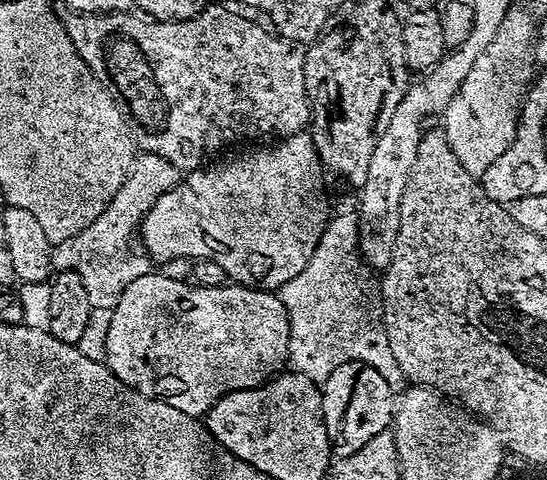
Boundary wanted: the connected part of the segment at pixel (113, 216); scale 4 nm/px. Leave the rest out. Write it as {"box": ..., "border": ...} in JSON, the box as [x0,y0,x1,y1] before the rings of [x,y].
{"box":[57,156,177,308],"border":[[[151,156],[147,166],[140,165],[128,178],[126,185],[119,190],[117,196],[113,196],[110,205],[107,206],[105,212],[101,216],[97,216],[97,220],[93,220],[93,224],[89,224],[89,228],[85,228],[85,232],[81,232],[77,236],[73,236],[69,240],[58,243],[57,246],[57,266],[59,270],[72,270],[77,272],[77,276],[81,276],[81,280],[85,284],[85,290],[89,292],[89,300],[92,307],[99,308],[107,302],[107,298],[114,299],[122,294],[127,285],[133,280],[137,280],[137,276],[148,273],[148,259],[142,253],[134,254],[131,251],[131,241],[136,241],[137,235],[140,233],[143,218],[155,206],[155,202],[167,190],[177,182],[177,171],[174,165],[167,163],[163,158]]]}

